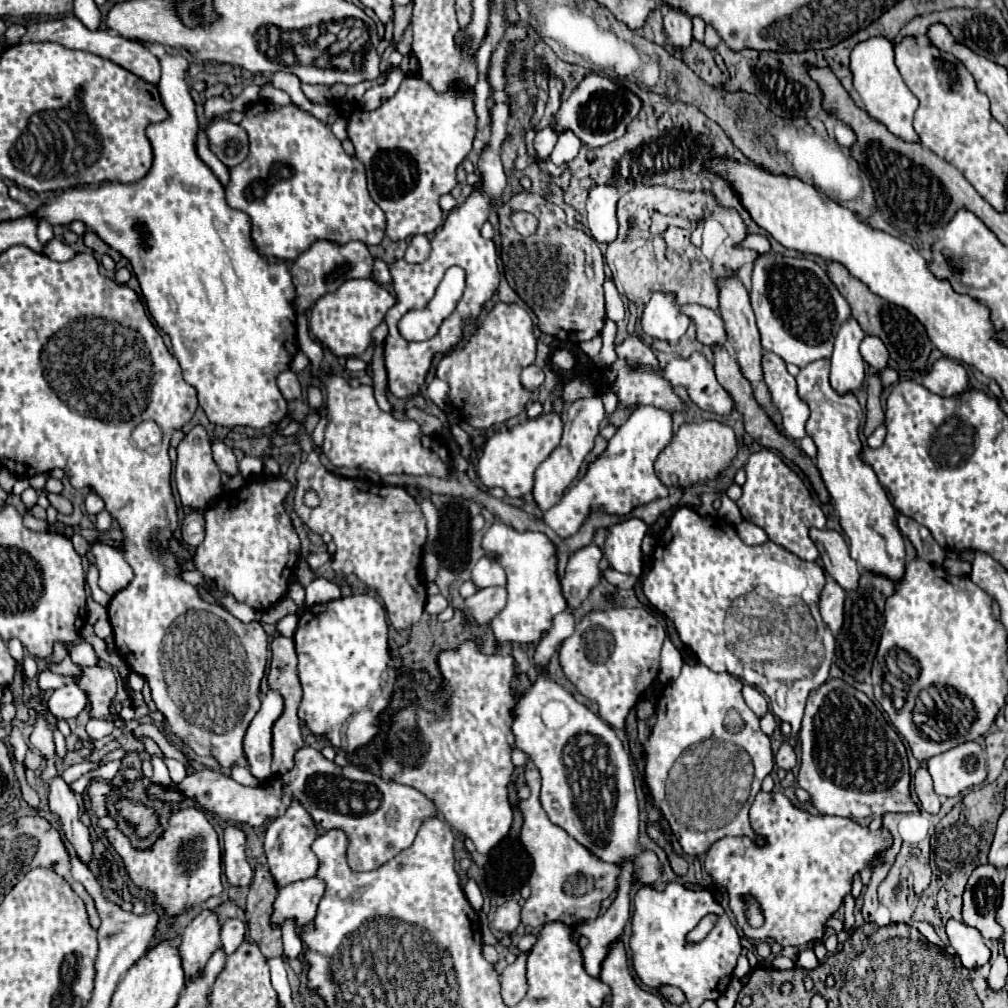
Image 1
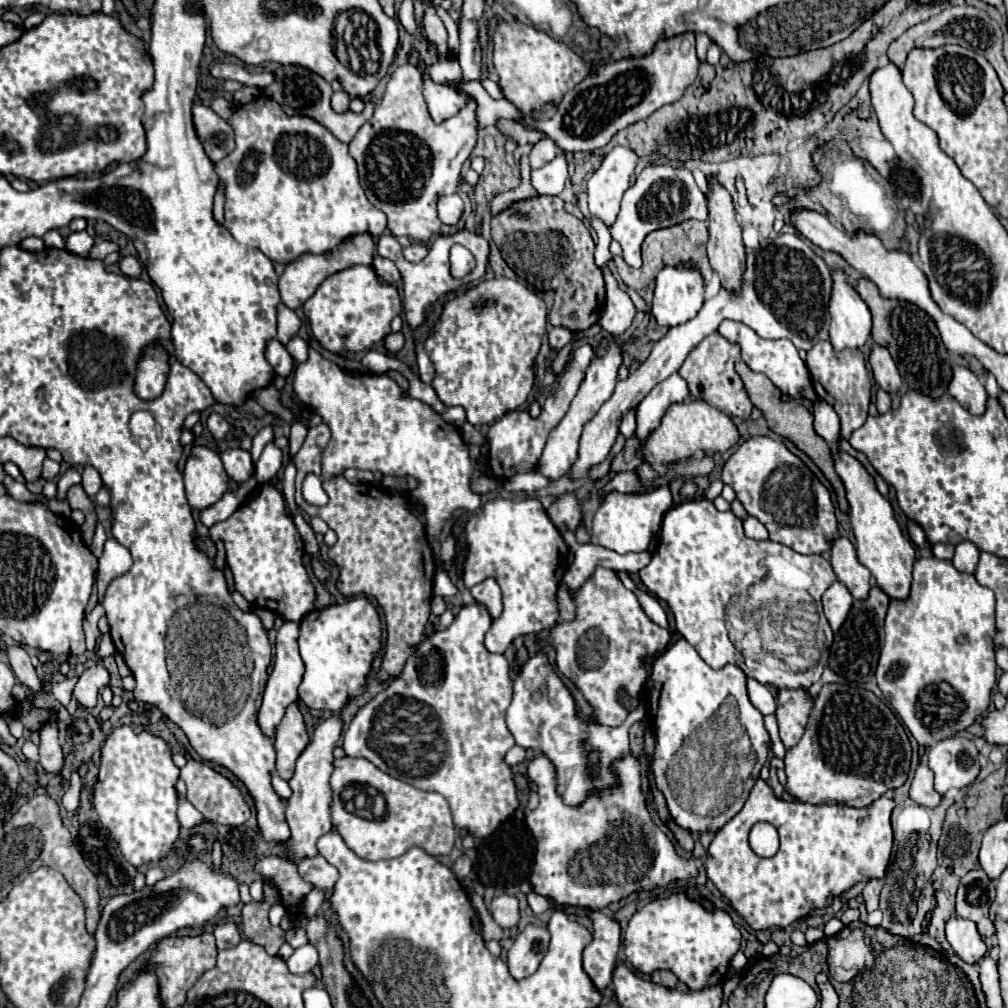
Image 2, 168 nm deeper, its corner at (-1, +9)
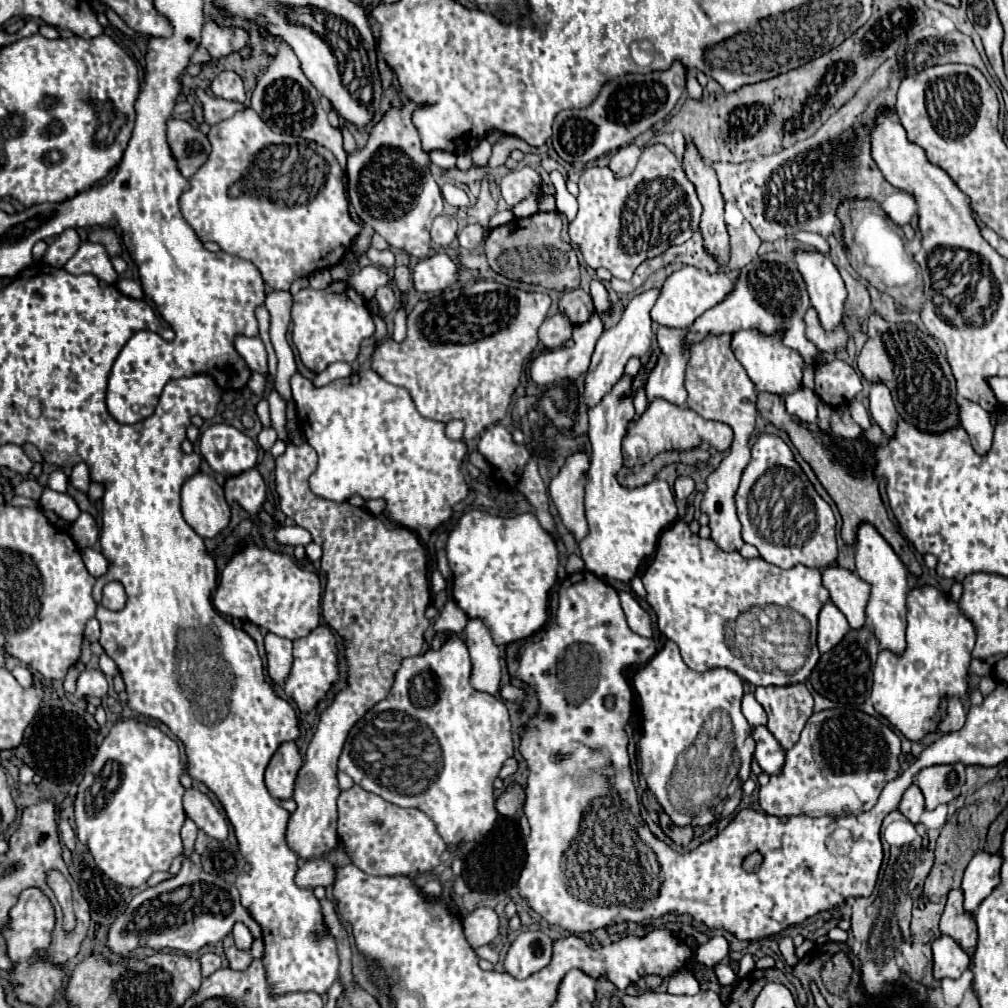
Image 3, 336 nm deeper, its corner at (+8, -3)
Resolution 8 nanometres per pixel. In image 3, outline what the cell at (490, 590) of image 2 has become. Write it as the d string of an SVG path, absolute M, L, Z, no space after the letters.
M470 618L464 634L474 664L472 672L474 688L496 694L500 682L500 662L498 662L498 646L490 636L488 626L480 618Z

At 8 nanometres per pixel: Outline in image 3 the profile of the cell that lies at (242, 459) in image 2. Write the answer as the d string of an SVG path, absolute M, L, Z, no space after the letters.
M256 466L236 476L228 476L224 482L224 492L228 502L238 502L250 514L256 514L266 500L266 484Z

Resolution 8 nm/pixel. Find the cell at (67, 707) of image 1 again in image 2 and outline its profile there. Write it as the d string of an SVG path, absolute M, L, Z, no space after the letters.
M95 664L95 666L83 670L83 674L81 674L81 678L73 690L73 696L79 700L81 706L93 708L97 704L99 688L103 688L107 684L109 684L107 668L103 668L101 664Z

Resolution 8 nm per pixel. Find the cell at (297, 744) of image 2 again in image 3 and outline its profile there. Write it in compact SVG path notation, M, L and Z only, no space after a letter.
M284 742L272 756L266 768L266 786L274 798L292 798L294 778L302 766L302 756L296 742Z

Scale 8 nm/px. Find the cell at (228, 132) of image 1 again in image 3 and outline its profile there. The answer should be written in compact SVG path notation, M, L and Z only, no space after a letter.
M168 120L168 144L172 148L172 156L176 158L180 172L186 178L192 178L194 172L210 156L210 140L186 120Z

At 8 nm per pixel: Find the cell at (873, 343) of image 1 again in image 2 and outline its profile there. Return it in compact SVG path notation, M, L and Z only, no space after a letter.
M873 346L871 350L871 368L873 368L873 376L875 376L875 382L879 384L881 390L893 394L893 392L899 392L901 386L903 386L903 380L899 376L899 370L895 366L895 362L891 360L891 354L887 352L887 348L883 346Z

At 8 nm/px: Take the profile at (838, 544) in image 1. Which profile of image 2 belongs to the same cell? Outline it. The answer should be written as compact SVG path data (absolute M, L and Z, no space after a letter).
M837 538L831 548L831 566L837 580L847 586L853 598L865 600L871 590L871 574L863 564L859 564L855 546L847 538Z

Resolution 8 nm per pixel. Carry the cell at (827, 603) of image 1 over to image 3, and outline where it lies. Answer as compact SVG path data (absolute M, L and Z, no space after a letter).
M826 602L820 610L820 616L818 616L818 648L820 652L828 652L832 650L840 640L842 636L848 632L848 620L846 616L832 604L832 602Z

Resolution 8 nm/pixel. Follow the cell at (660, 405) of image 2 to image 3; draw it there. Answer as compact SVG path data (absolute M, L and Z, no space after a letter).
M660 328L656 338L662 350L656 368L652 370L648 384L646 384L646 398L648 402L656 398L664 398L676 406L686 404L686 390L684 390L684 368L688 350L682 348L684 344L684 330L678 328Z

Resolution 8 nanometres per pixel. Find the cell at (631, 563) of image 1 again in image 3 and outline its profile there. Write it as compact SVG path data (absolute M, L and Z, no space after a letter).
M622 378L604 400L588 410L590 418L590 444L592 444L592 464L586 474L586 518L590 532L580 540L580 554L586 570L598 578L614 578L620 582L630 582L638 566L654 554L658 536L676 518L676 504L670 486L664 480L652 480L642 488L622 488L616 474L622 466L620 444L628 430L628 422L634 418L634 406L630 394L630 378Z

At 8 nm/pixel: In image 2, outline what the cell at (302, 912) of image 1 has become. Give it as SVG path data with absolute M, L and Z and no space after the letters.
M317 854L313 858L299 860L299 876L303 880L311 882L315 888L323 888L323 890L331 892L331 888L335 886L337 878L339 878L339 870L335 866L331 866L321 854Z

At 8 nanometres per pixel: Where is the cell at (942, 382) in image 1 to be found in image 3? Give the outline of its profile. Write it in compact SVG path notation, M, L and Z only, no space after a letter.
M958 400L958 410L960 410L960 424L968 432L972 446L978 454L986 454L992 444L992 424L988 420L988 412L978 406L972 400Z

